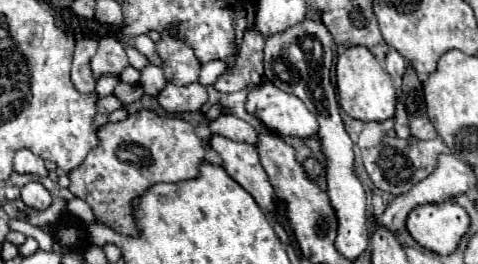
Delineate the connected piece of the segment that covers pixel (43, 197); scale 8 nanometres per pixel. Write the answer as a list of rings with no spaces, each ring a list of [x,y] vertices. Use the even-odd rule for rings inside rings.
[[[29,182],[21,188],[21,200],[33,210],[47,210],[51,206],[51,194],[43,188],[41,182]]]

